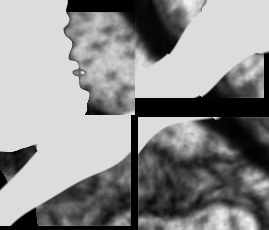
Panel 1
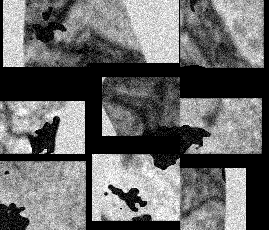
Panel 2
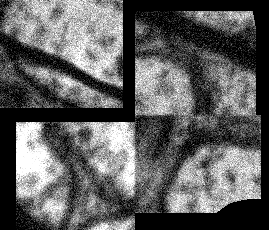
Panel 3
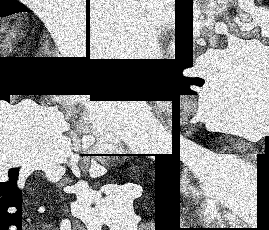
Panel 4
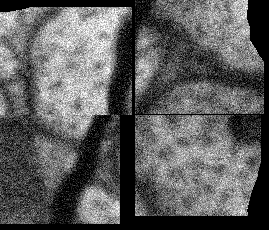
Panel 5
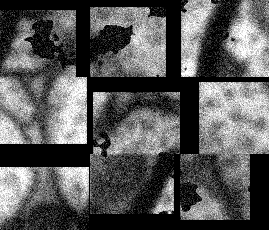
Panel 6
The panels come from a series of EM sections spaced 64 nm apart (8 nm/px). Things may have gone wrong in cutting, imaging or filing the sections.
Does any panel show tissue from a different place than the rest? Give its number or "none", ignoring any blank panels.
2

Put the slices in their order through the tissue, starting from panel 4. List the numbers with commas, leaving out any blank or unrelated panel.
4, 1, 3, 5, 6

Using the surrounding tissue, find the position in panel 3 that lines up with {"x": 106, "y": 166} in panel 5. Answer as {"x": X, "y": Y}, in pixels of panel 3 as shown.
{"x": 155, "y": 36}

